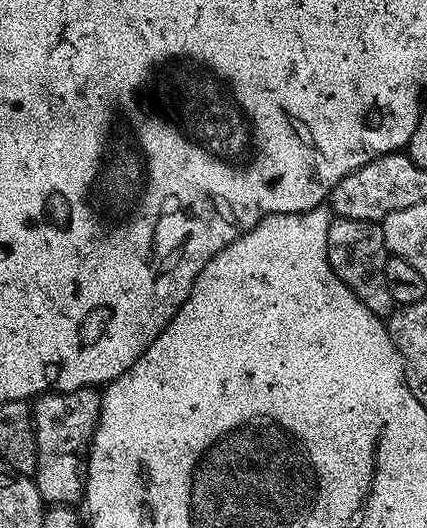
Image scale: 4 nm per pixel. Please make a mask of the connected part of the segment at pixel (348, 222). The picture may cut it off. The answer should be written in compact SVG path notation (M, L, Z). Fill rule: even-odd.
M334 218L327 229L327 253L331 269L337 279L355 293L357 302L373 317L388 317L393 314L395 304L391 289L387 289L387 261L390 253L385 247L385 238L380 222L368 219Z

